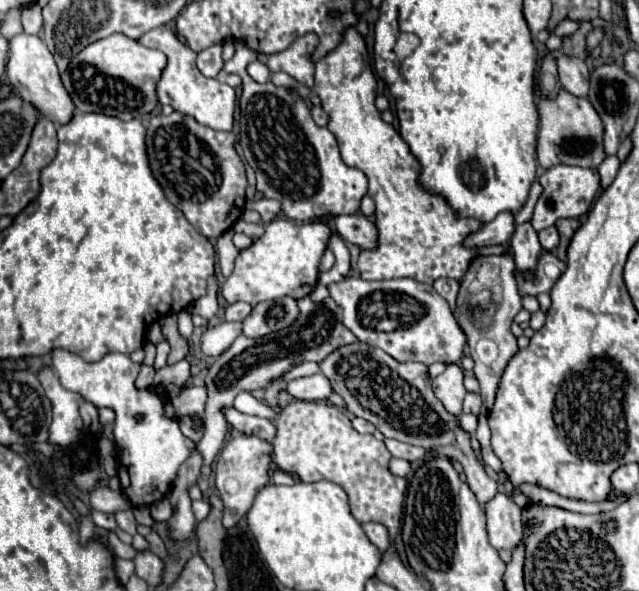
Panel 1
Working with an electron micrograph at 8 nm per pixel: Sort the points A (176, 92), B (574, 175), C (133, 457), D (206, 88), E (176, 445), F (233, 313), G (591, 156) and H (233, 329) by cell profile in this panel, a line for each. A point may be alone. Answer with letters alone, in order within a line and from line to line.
A D
B
C E
F
G
H

